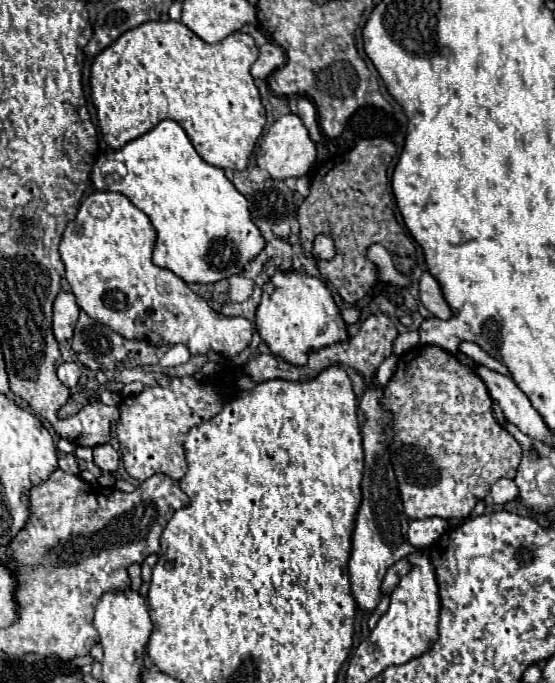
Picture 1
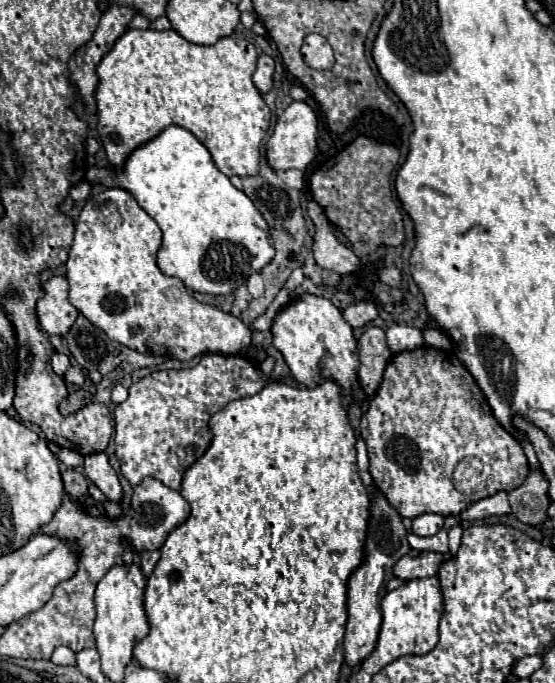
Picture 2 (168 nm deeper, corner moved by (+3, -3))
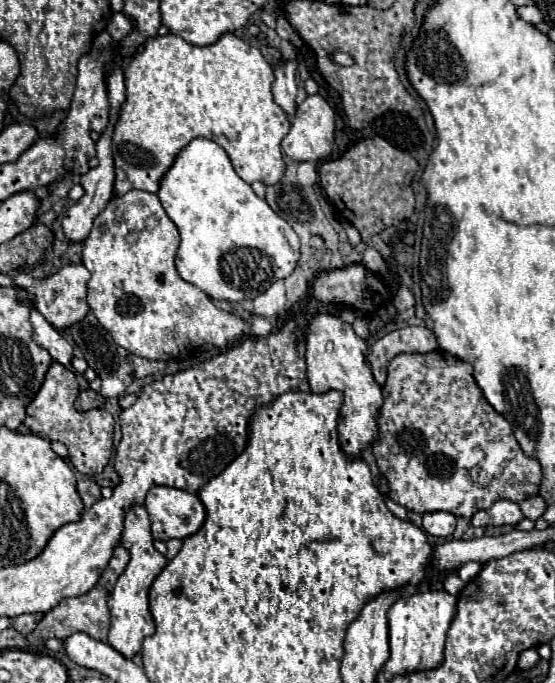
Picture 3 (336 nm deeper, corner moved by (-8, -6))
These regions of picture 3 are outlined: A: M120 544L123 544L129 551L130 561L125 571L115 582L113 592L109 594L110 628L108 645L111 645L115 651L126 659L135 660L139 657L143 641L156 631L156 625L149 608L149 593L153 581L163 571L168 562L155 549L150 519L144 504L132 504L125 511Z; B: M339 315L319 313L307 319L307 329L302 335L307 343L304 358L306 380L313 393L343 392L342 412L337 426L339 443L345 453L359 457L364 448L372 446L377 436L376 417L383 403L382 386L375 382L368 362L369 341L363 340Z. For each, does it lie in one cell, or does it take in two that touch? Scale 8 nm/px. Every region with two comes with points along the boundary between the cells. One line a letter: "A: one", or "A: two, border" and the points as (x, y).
A: one
B: one

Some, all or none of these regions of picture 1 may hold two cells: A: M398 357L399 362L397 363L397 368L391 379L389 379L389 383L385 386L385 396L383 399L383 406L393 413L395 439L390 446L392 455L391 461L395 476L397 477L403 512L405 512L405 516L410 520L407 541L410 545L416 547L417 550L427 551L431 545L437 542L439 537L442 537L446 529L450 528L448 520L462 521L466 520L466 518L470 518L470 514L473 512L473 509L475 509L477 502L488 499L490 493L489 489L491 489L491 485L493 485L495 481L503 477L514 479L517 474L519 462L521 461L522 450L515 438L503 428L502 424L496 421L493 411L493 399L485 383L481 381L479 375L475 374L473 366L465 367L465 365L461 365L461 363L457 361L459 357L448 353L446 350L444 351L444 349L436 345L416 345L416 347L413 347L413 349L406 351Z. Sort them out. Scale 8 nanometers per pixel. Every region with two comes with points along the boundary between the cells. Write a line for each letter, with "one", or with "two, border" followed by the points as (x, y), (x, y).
A: two, border (410, 520), (426, 518), (428, 516), (440, 516), (447, 520)

